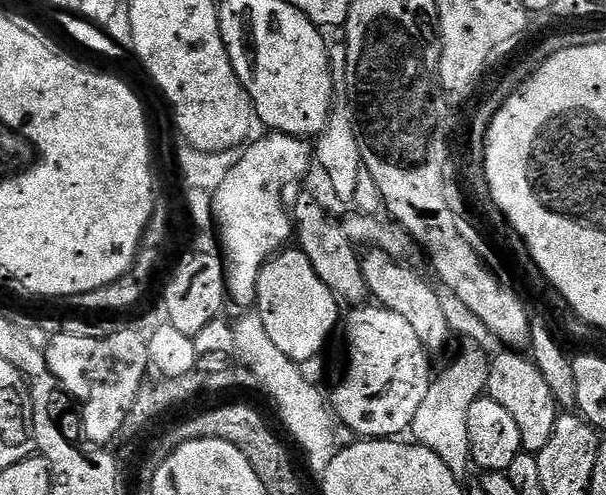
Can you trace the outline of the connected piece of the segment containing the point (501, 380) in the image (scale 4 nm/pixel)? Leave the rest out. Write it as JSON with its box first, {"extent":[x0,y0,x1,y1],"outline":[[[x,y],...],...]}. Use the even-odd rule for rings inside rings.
{"extent":[486,351,561,455],"outline":[[[519,351],[499,352],[503,353],[492,356],[487,367],[486,396],[501,403],[501,407],[505,407],[505,411],[509,411],[509,416],[517,422],[517,431],[521,431],[522,452],[537,455],[541,447],[549,443],[549,435],[553,433],[561,410],[541,371],[537,371],[537,363],[530,356]]]}

